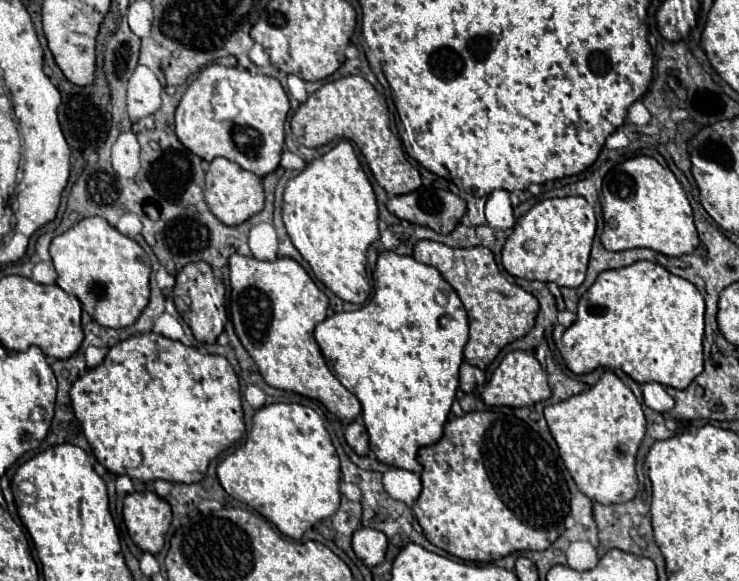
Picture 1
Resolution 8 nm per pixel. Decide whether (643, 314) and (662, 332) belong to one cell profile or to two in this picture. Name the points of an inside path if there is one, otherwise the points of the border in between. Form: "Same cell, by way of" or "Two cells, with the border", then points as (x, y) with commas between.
Same cell, by way of (653, 327)

